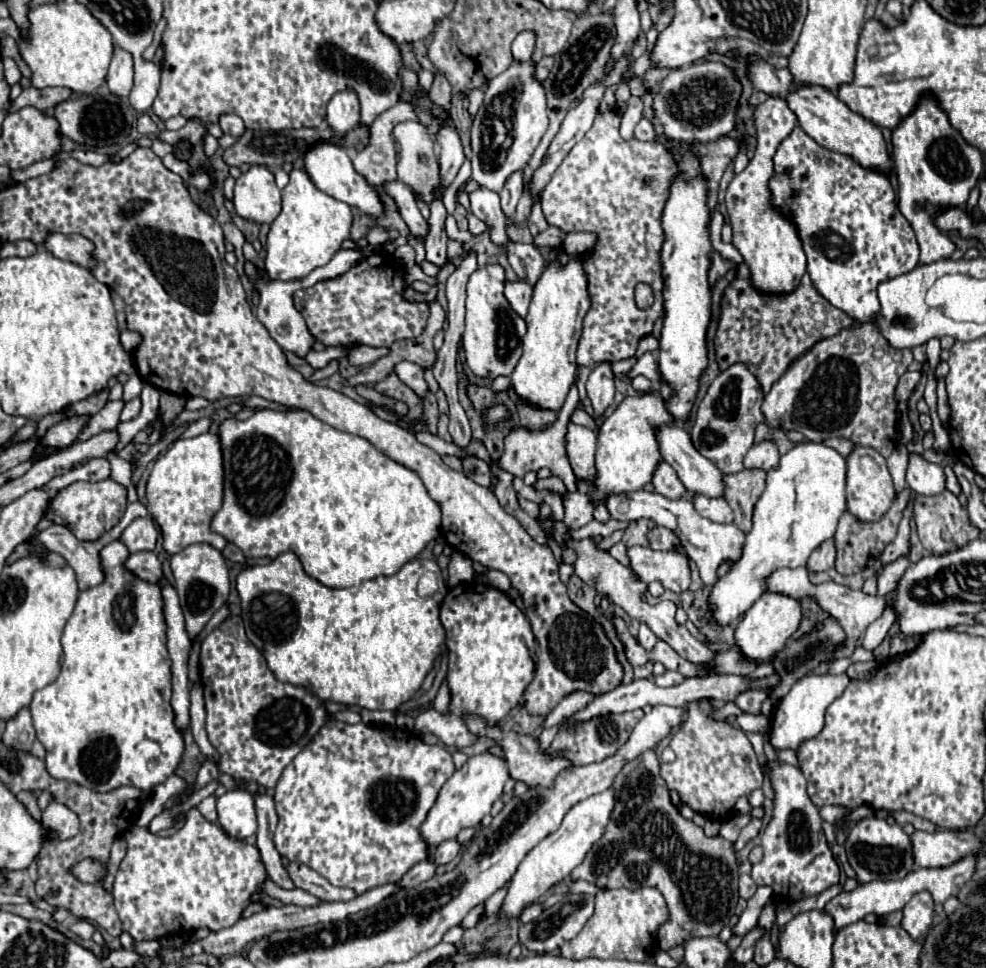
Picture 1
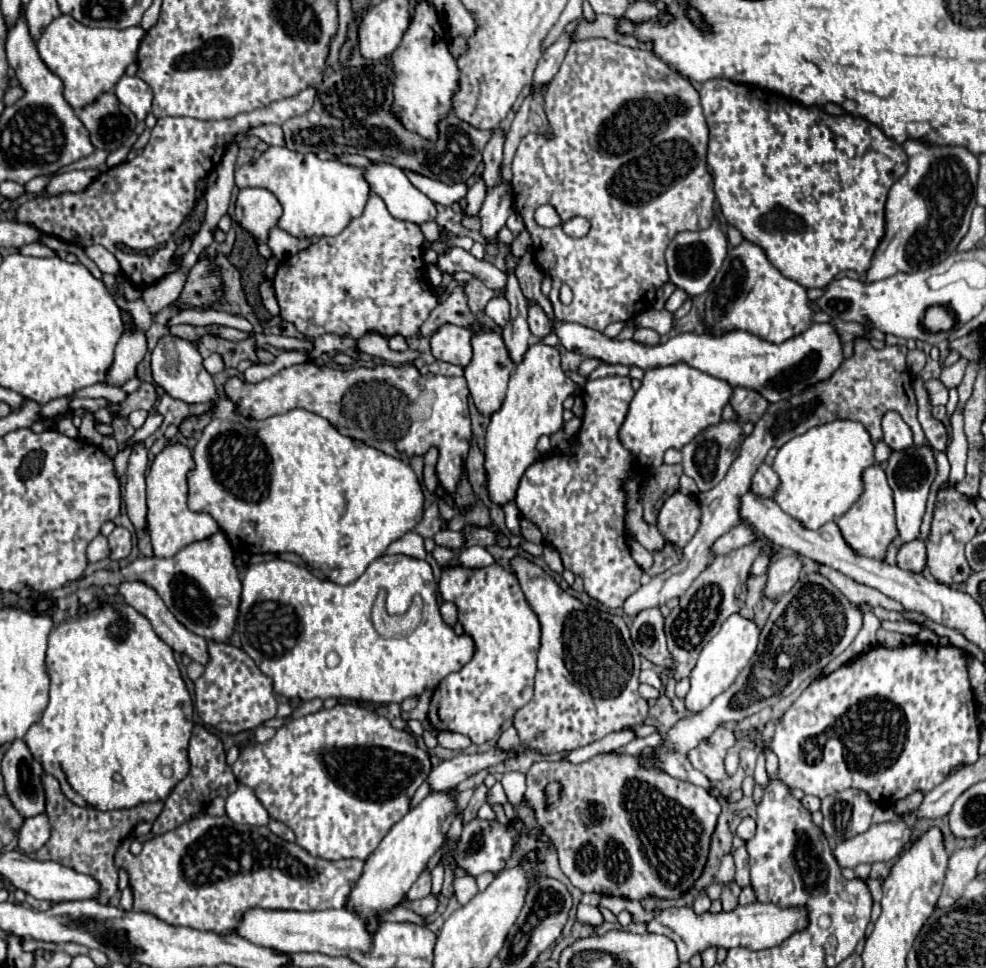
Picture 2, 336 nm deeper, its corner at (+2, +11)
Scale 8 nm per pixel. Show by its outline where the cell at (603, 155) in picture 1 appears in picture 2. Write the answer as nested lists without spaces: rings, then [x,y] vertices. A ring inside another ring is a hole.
[[[593,38],[593,40],[577,40],[571,44],[571,48],[567,50],[567,56],[557,72],[557,76],[553,78],[553,82],[549,84],[549,90],[545,94],[545,112],[547,112],[547,120],[551,126],[551,136],[545,134],[527,134],[513,158],[511,170],[513,170],[513,204],[515,204],[515,212],[519,212],[519,216],[525,222],[525,228],[531,232],[533,238],[533,256],[537,260],[537,264],[543,268],[543,272],[553,280],[553,290],[549,294],[549,300],[553,304],[555,310],[555,318],[557,320],[565,320],[565,322],[577,322],[583,324],[587,328],[593,330],[605,330],[611,322],[629,322],[633,320],[637,314],[651,310],[655,304],[655,294],[657,290],[669,282],[669,274],[667,274],[667,264],[665,264],[665,248],[669,246],[669,240],[673,240],[673,236],[677,236],[679,232],[687,232],[687,230],[705,230],[709,228],[711,220],[713,220],[713,204],[715,204],[715,194],[713,194],[713,178],[707,170],[707,142],[709,142],[709,130],[707,130],[707,122],[699,104],[699,94],[697,90],[691,86],[691,82],[687,78],[681,78],[669,64],[665,64],[663,60],[659,60],[655,54],[643,50],[643,48],[625,48],[621,44],[609,42],[605,38]],[[543,204],[551,204],[561,222],[571,220],[573,216],[583,216],[591,222],[591,230],[587,236],[583,238],[571,238],[563,232],[561,226],[555,228],[543,228],[533,220],[533,214],[539,206]],[[561,284],[569,284],[569,288],[573,290],[573,302],[571,304],[561,304],[559,300],[559,288]]]

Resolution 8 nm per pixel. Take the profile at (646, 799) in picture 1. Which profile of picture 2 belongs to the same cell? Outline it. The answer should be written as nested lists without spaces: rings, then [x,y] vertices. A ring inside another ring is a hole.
[[[647,746],[637,756],[603,752],[583,764],[571,764],[569,760],[541,760],[529,768],[525,796],[535,810],[539,826],[559,852],[561,870],[581,892],[597,892],[637,902],[649,896],[677,900],[687,894],[703,874],[721,806],[707,790],[677,780],[657,768],[645,768],[641,760],[651,754],[653,748]],[[551,780],[563,782],[563,794],[553,808],[547,808],[543,788]]]

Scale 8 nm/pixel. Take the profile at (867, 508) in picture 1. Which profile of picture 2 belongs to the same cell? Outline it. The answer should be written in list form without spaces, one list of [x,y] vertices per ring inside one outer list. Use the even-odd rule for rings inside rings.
[[[879,464],[869,466],[863,472],[863,494],[859,500],[837,520],[837,526],[851,548],[859,554],[869,558],[885,558],[887,546],[897,538],[895,528],[895,506],[893,506],[893,492],[889,492],[887,476]]]

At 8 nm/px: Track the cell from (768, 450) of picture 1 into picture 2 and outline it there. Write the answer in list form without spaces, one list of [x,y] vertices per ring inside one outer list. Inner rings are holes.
[[[765,462],[761,464],[761,468],[757,468],[753,480],[751,480],[751,490],[759,496],[765,496],[765,498],[771,498],[775,488],[779,484],[779,476],[775,474],[775,470],[771,466],[767,466]]]

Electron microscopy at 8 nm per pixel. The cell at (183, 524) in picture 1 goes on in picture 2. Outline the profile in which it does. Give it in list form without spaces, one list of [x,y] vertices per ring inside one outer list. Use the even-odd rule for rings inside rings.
[[[167,444],[151,462],[147,474],[147,530],[157,558],[169,558],[191,542],[205,540],[219,532],[219,524],[209,514],[191,512],[187,506],[187,474],[193,470],[193,454],[185,444]]]

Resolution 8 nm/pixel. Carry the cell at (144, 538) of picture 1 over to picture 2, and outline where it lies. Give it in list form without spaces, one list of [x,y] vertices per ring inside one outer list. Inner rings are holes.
[[[117,526],[111,536],[109,536],[109,548],[111,548],[111,558],[121,560],[131,554],[133,542],[131,542],[131,532],[123,526]]]

